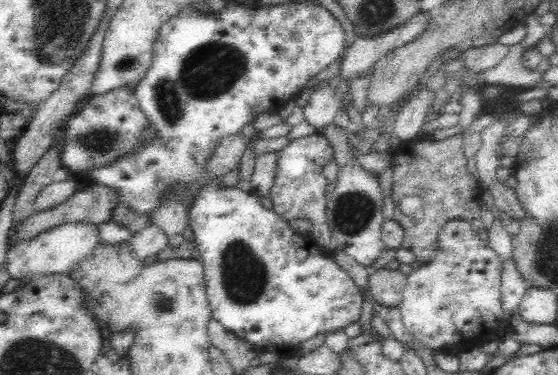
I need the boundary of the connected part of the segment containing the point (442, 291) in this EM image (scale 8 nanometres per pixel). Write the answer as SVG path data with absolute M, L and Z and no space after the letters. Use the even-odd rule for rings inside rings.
M460 219L446 222L444 227L441 227L441 230L439 231L438 250L436 250L436 256L434 256L430 262L426 262L425 265L418 270L412 270L412 272L410 272L410 276L407 276L407 283L401 296L401 302L398 306L406 328L412 333L412 336L418 340L418 342L420 342L420 344L424 344L424 346L427 346L428 348L434 348L435 350L453 348L455 352L467 351L468 349L472 349L474 347L483 346L489 340L494 340L497 338L497 336L508 331L509 318L511 317L507 316L507 314L504 314L499 305L499 282L501 281L501 270L502 264L499 261L499 258L494 254L494 251L489 247L489 245L486 245L480 240L478 237L478 232L474 230L470 224L468 224L468 222L464 222Z

